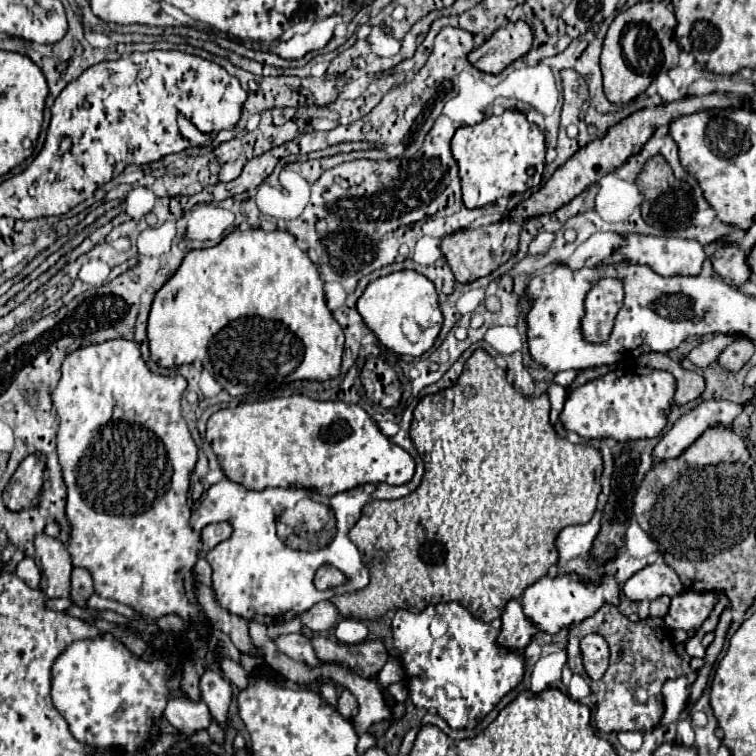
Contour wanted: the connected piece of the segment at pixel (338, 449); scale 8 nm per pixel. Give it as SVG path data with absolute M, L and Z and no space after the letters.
M307 395L239 403L237 407L219 409L209 417L205 439L211 441L225 475L247 489L303 487L315 489L321 495L335 495L367 483L405 485L415 473L415 459L389 437L385 437L373 417L357 403L315 401Z

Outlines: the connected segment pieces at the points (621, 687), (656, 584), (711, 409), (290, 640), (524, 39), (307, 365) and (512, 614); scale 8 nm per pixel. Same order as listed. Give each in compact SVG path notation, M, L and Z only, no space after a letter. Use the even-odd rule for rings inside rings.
M603 605L593 617L573 625L567 635L567 665L573 673L583 673L579 639L589 633L599 633L605 637L611 659L609 669L603 679L589 681L593 695L597 697L595 725L601 733L619 733L619 731L649 731L653 729L665 711L661 689L665 681L677 679L679 675L689 675L691 667L677 653L671 637L661 629L651 629L645 619L631 623L623 617L615 605Z
M663 561L653 563L637 571L623 585L623 593L631 601L653 601L661 595L675 597L681 591L681 581L677 573Z
M725 399L701 401L695 409L679 417L679 421L671 427L671 431L663 435L663 439L655 447L655 461L679 457L707 427L717 423L729 427L741 411L743 411L741 405L733 401Z
M295 633L295 635L279 635L275 639L275 645L281 653L289 655L291 659L295 661L303 661L307 665L319 665L321 661L315 657L313 653L313 647L309 643L309 639L301 633Z
M525 21L499 27L481 47L473 49L467 59L479 71L501 73L509 63L523 57L533 43L533 33Z
M235 229L219 245L189 251L177 273L155 295L147 337L151 357L161 367L179 367L201 361L205 369L223 385L233 397L247 393L267 395L281 383L297 379L325 381L339 375L343 355L343 329L325 305L321 275L309 255L299 249L289 231L263 229Z
M511 599L501 617L501 633L499 643L509 649L525 649L531 639L539 633L539 627L523 613L523 605L519 599Z

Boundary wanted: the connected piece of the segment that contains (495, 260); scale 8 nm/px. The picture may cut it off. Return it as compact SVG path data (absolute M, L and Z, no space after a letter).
M511 219L499 221L495 225L481 227L481 229L455 231L455 233L443 237L441 251L443 251L451 271L455 273L455 279L459 283L471 283L471 281L479 279L479 277L489 275L499 265L503 265L511 255L515 255L517 241L519 241L519 231L521 231L521 223L511 221Z

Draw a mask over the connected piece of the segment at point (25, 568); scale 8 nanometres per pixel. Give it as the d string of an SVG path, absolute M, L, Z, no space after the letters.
M25 557L23 561L17 563L15 567L15 575L19 579L23 579L31 589L39 589L39 581L41 581L41 567L37 565L35 559Z

